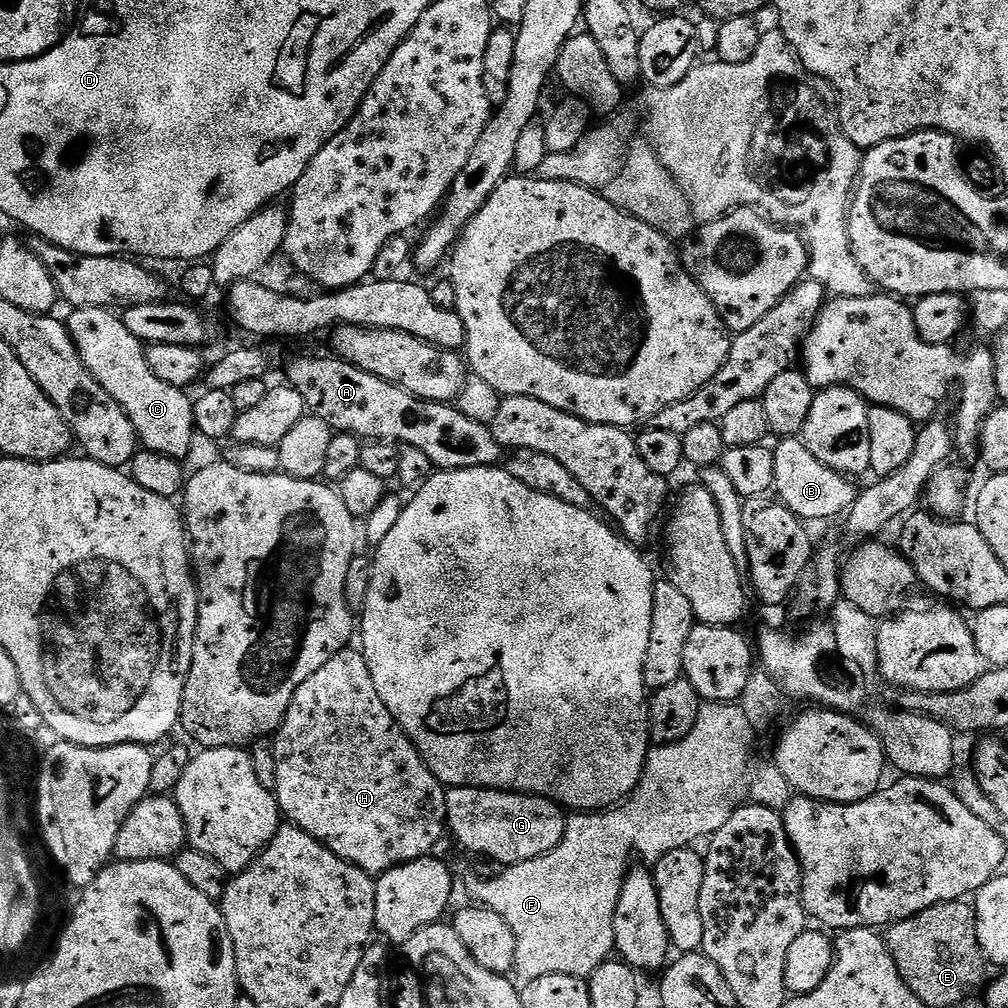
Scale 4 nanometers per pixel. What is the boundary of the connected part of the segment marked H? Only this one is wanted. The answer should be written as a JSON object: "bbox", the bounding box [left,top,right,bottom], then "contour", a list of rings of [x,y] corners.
{"bbox":[274,646,448,878],"contour":[[[352,646],[345,648],[344,651],[334,654],[334,658],[330,658],[330,662],[326,662],[326,666],[322,666],[322,670],[318,670],[318,674],[310,674],[310,678],[306,678],[306,682],[302,682],[302,686],[298,686],[298,690],[286,710],[284,721],[280,723],[280,727],[274,733],[274,747],[276,749],[274,795],[276,801],[280,803],[281,813],[291,823],[306,830],[315,840],[325,844],[334,854],[338,854],[338,858],[358,866],[369,876],[375,878],[381,872],[390,870],[399,864],[412,862],[420,856],[433,855],[437,851],[436,843],[446,836],[448,811],[446,810],[445,785],[441,784],[440,779],[428,769],[427,762],[413,744],[412,739],[403,732],[399,722],[390,714],[390,710],[386,710],[386,702],[382,702],[382,698],[378,698],[378,689],[374,687],[374,678],[370,678],[370,666],[366,662],[363,651]]]}

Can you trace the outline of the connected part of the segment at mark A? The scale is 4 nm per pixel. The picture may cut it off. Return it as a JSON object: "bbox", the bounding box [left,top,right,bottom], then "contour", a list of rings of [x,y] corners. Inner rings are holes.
{"bbox":[287,355,502,469],"contour":[[[335,355],[329,356],[296,356],[288,364],[287,383],[298,390],[304,399],[305,409],[319,414],[337,433],[350,432],[353,435],[369,440],[391,440],[399,445],[409,444],[422,450],[437,469],[450,468],[487,468],[501,463],[502,449],[494,438],[489,425],[478,422],[460,412],[459,407],[438,400],[423,400],[397,384],[386,382],[349,360],[341,360]]]}

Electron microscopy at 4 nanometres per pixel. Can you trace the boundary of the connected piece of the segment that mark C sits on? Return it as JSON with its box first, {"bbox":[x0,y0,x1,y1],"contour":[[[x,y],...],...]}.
{"bbox":[67,308,198,458],"contour":[[[77,308],[71,313],[72,317],[67,317],[68,332],[78,346],[90,374],[94,374],[96,381],[111,394],[114,402],[122,406],[122,410],[136,427],[139,443],[147,451],[184,458],[192,448],[192,439],[197,439],[198,436],[192,413],[193,397],[188,397],[189,393],[183,388],[175,388],[170,386],[170,382],[162,382],[162,378],[158,378],[158,374],[150,370],[150,362],[146,362],[145,345],[134,334],[130,334],[123,319],[114,313],[112,308]]]}

